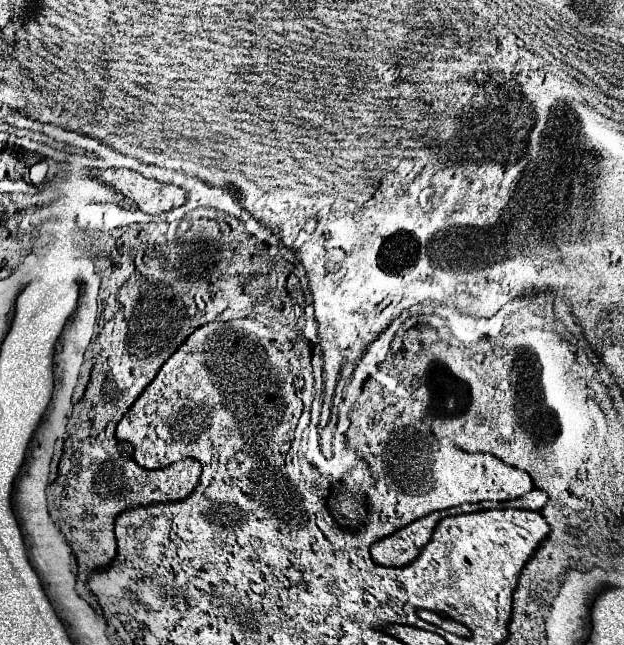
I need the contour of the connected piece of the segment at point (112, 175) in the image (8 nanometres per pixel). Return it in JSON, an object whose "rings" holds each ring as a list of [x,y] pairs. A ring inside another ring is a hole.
{"rings":[[[103,170],[99,178],[127,198],[135,200],[139,210],[145,214],[169,212],[187,202],[187,192],[183,188],[143,178],[133,170]]]}

